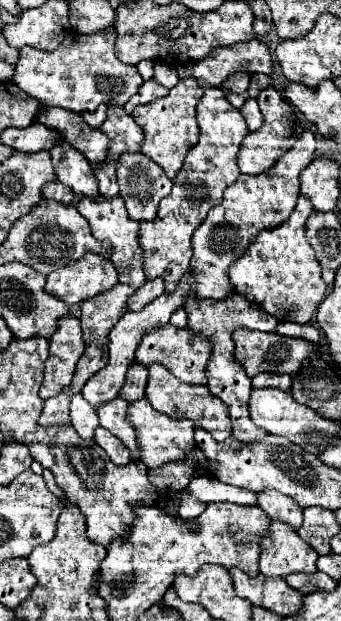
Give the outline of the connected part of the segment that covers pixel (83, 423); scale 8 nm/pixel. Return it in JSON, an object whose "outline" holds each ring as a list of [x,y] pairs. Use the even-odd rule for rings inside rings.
{"outline":[[[74,395],[72,397],[70,421],[72,421],[74,429],[78,431],[78,435],[82,439],[94,439],[96,427],[100,427],[98,413],[92,411],[92,407],[88,407],[88,401],[82,395]]]}

